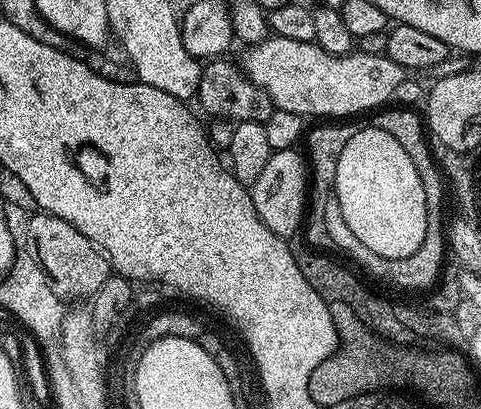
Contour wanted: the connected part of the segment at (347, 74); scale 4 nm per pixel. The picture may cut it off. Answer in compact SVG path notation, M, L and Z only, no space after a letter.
M273 34L267 35L259 44L247 47L245 51L242 60L240 59L240 67L247 78L260 86L264 94L268 94L275 108L292 110L292 114L303 118L354 118L357 112L366 112L369 108L381 109L387 102L395 99L394 91L400 82L404 82L408 77L407 69L392 62L392 58L385 54L377 56L354 50L349 55L337 56L322 49L315 42L296 42L292 38L280 38Z

